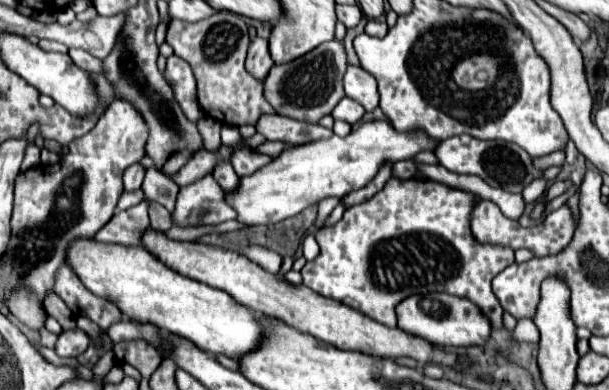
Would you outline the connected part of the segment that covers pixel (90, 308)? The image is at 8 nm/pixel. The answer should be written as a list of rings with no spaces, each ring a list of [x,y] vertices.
[[[61,266],[57,270],[57,280],[55,280],[53,292],[63,298],[63,302],[69,306],[69,310],[75,316],[87,316],[95,324],[99,324],[99,328],[103,328],[103,330],[107,330],[111,324],[121,320],[119,308],[105,298],[87,294],[81,280],[73,272],[69,272],[67,266]]]

